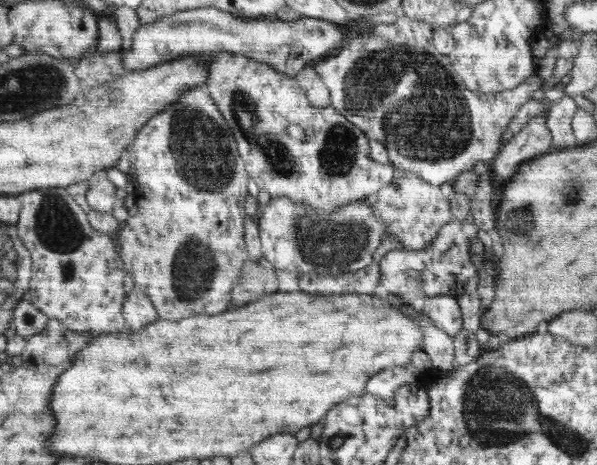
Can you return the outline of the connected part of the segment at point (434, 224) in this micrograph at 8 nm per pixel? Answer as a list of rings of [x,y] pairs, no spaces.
[[[393,167],[391,169],[392,182],[382,187],[370,204],[373,216],[384,223],[386,235],[396,236],[404,249],[422,250],[434,240],[442,226],[453,220],[447,192],[414,174],[405,174]]]

